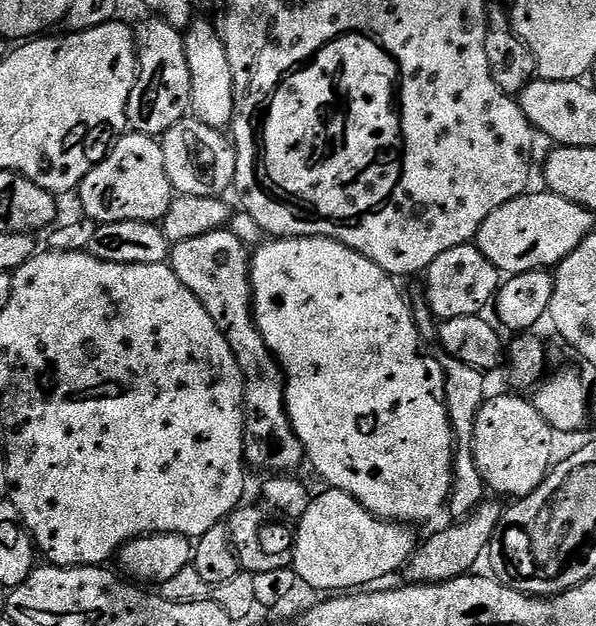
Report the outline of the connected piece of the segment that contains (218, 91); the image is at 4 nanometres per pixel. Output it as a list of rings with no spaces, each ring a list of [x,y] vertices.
[[[195,19],[184,32],[184,54],[188,60],[189,111],[193,119],[204,122],[204,126],[212,126],[219,130],[229,129],[234,122],[234,83],[226,44],[221,38],[219,29],[215,25],[213,28],[206,20]]]

